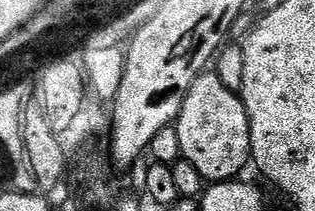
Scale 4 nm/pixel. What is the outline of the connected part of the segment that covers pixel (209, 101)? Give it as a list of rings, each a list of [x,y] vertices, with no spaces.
[[[215,72],[201,74],[191,84],[191,88],[181,105],[175,127],[178,132],[181,158],[185,162],[186,160],[189,161],[206,178],[206,183],[216,184],[236,179],[240,175],[237,173],[245,165],[247,167],[250,165],[251,128],[249,127],[249,117],[245,111],[245,106],[241,102],[241,95],[227,88],[227,85],[223,84],[223,81]]]

